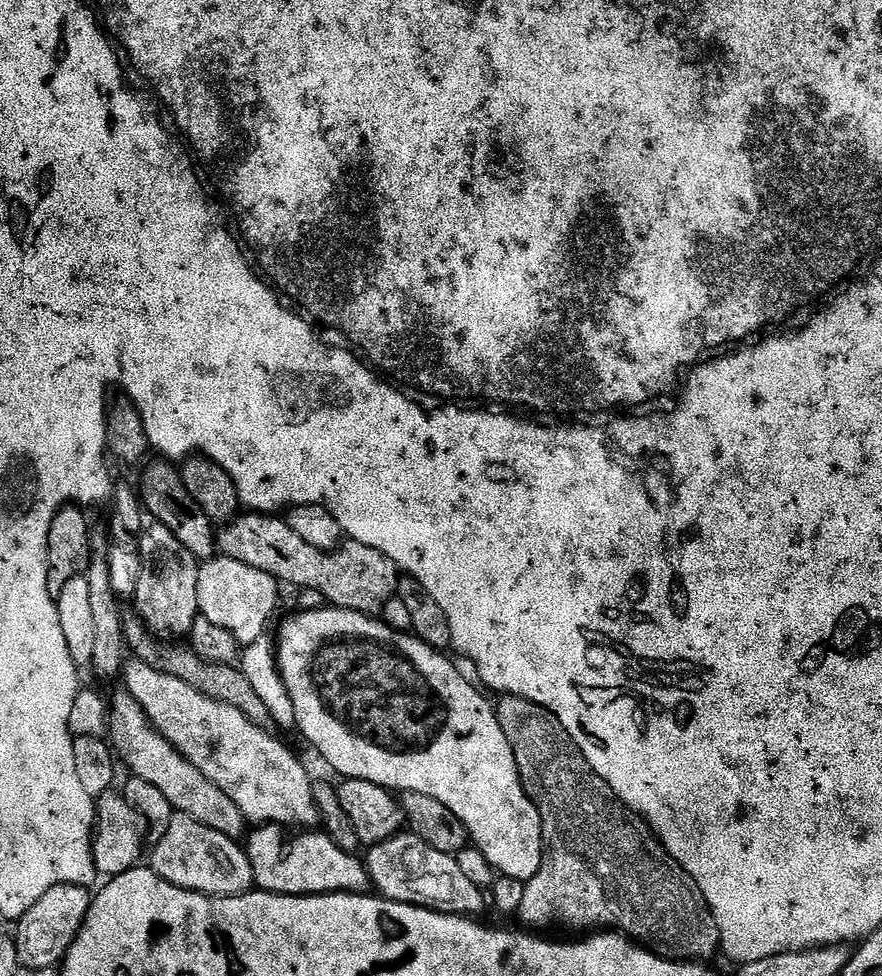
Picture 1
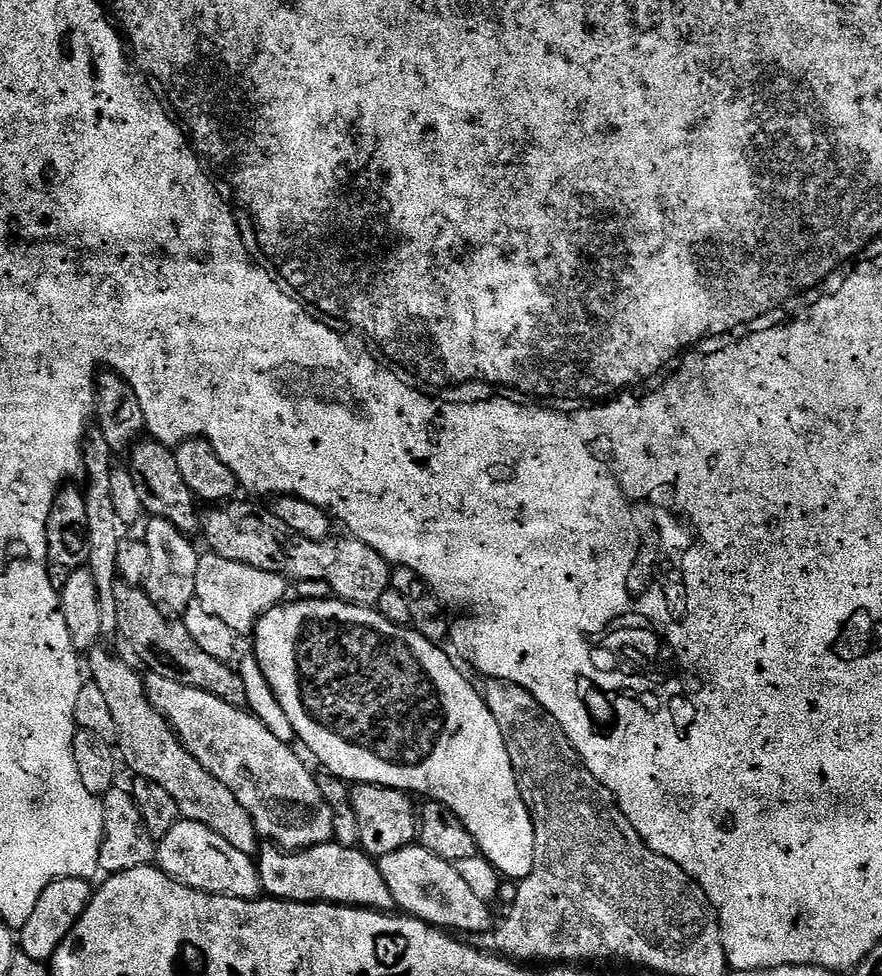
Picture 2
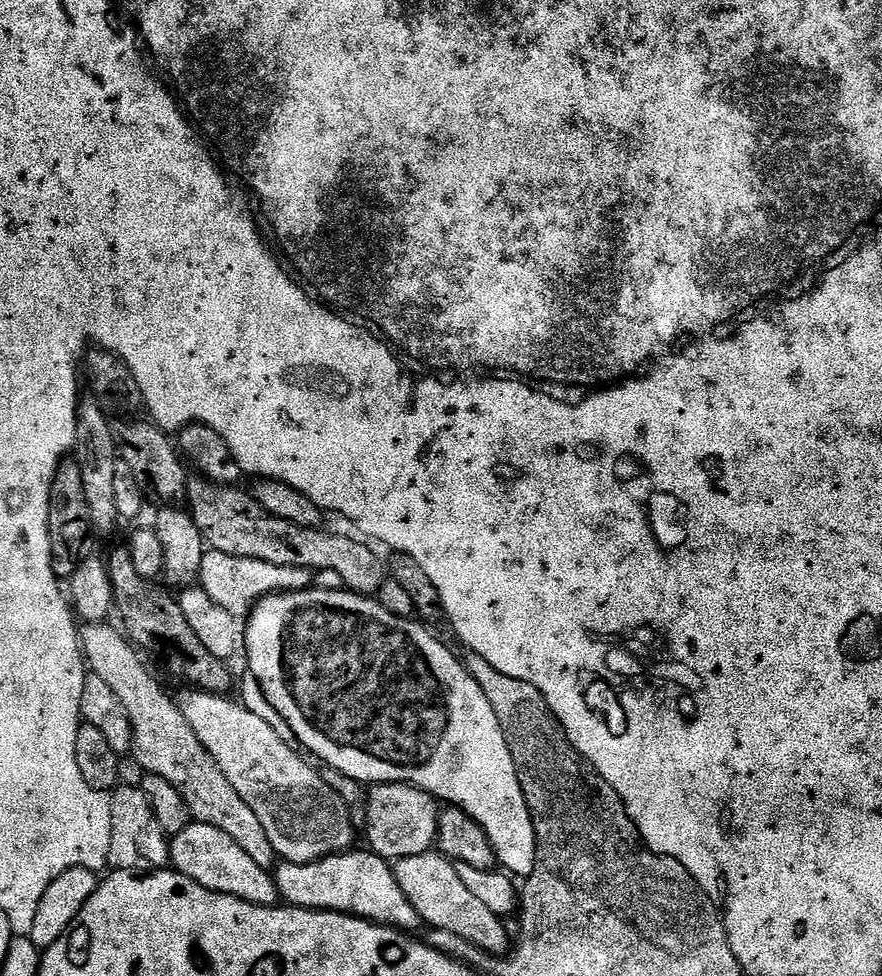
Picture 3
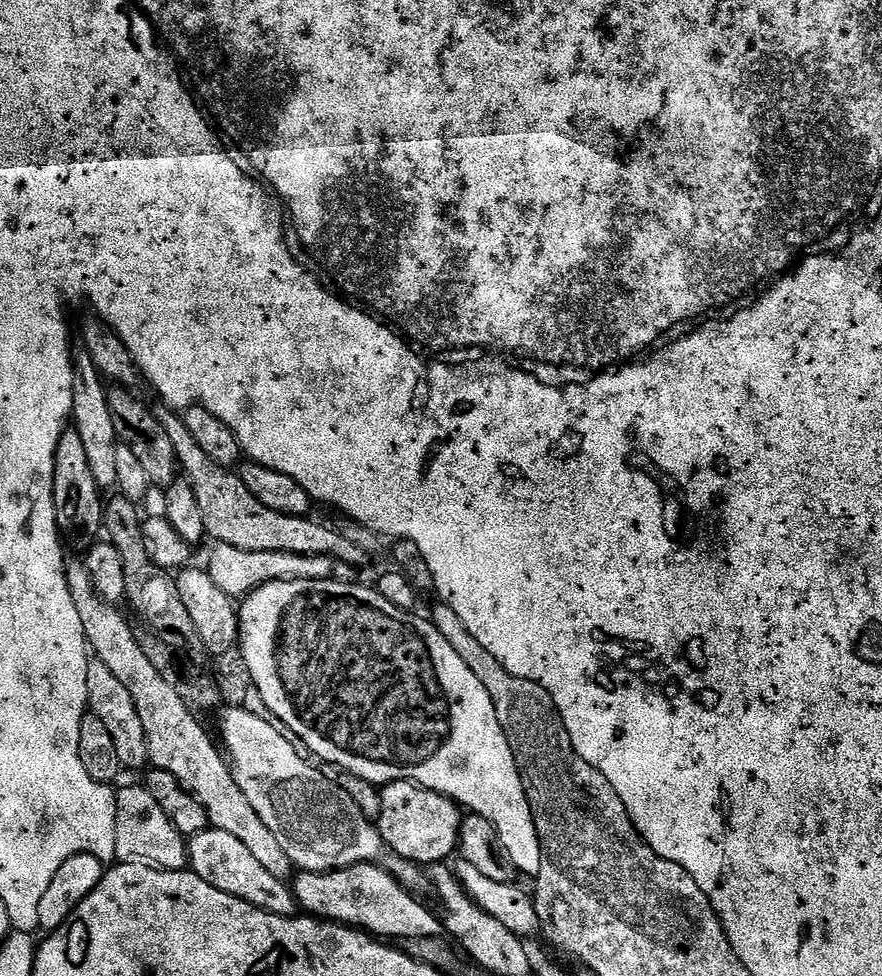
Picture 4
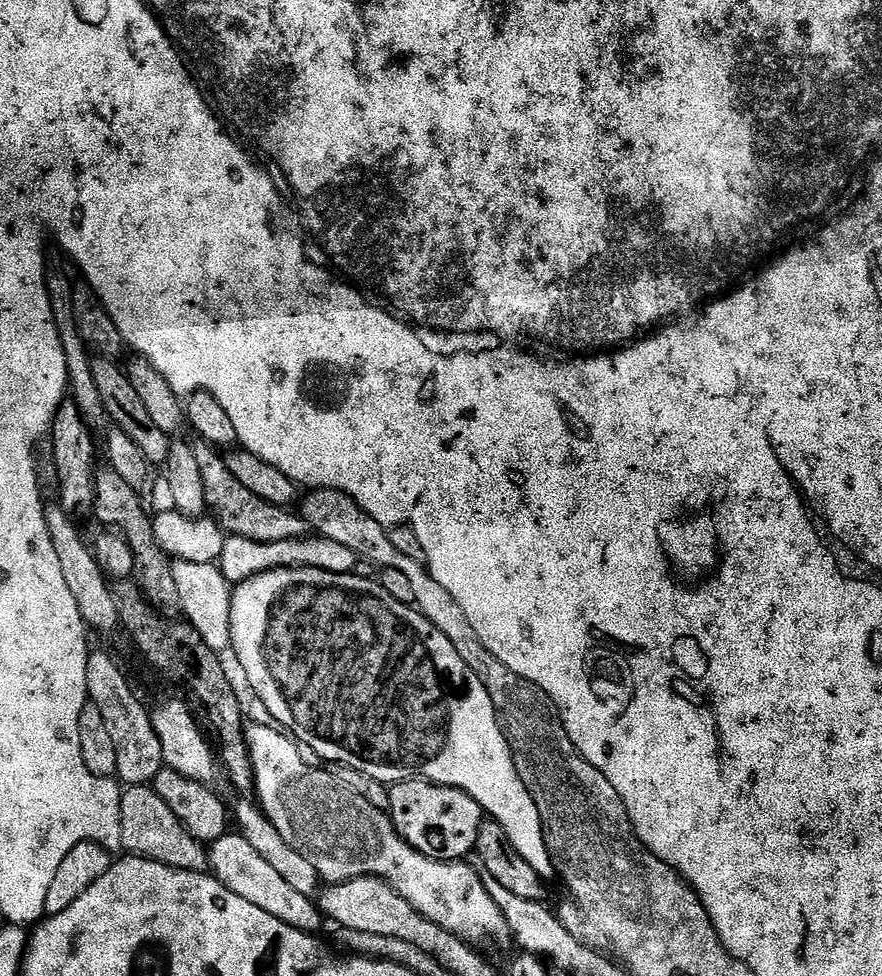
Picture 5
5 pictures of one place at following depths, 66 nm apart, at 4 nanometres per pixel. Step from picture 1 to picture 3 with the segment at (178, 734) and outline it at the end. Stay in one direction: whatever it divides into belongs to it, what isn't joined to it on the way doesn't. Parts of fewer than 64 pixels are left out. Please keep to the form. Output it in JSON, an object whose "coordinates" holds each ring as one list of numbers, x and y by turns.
{"coordinates":[[188,690,178,703,186,722,198,734,198,742,206,746,222,774,230,778,230,786,242,794,242,802,258,814,258,822,262,822,277,857,289,864,309,864,349,851,355,845,356,828,347,802,258,714,250,714,243,704,228,699,232,698]]}

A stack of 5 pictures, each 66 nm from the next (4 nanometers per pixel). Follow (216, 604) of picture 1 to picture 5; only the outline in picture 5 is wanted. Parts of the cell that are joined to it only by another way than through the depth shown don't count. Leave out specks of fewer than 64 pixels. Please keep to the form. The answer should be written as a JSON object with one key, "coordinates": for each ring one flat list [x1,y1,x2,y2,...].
{"coordinates":[[309,534,302,540,287,540,286,542,254,542,250,538,228,536,222,546,218,561,221,574,233,586,263,572,279,568,317,568,334,574,343,572,352,574,357,571,356,564,358,565,358,557,346,546,341,546,338,542,330,542,323,536,315,534]]}

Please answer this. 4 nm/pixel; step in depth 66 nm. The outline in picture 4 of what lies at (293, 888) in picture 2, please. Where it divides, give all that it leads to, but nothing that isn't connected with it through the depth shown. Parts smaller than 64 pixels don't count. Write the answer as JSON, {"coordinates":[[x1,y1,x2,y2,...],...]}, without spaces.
{"coordinates":[[379,863,355,864,333,872,301,871,299,875,294,883,296,902,307,915,359,928,388,942,401,942,408,938,438,939,445,935,443,919,437,913,435,916,416,897,419,895,405,888]]}

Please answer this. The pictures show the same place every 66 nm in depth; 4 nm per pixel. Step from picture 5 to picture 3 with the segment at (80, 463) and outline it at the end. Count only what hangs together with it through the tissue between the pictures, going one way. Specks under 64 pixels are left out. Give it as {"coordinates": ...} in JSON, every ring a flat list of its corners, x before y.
{"coordinates":[[74,460,61,461,51,484,51,500,48,507,48,533,51,538,52,559,50,570,56,577,70,580,74,570,95,551,90,536,94,534,91,523,90,509,86,501,86,493,82,474]]}

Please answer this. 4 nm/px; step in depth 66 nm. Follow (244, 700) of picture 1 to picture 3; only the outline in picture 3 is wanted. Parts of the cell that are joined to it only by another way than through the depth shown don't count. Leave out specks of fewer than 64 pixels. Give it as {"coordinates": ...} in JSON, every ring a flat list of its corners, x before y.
{"coordinates":[[127,547,120,548,112,557,107,557,108,573,112,578,112,589,116,599,114,608,120,612,119,623,129,641,137,649,145,653,157,652,168,663,168,668,176,676,182,676,193,689,213,694,228,694,234,688,232,676,228,673,229,665,223,660,214,658,198,634,186,622,186,614,182,614,182,606,175,595,167,592,167,587,159,588,156,580,144,580,134,566,134,558]]}

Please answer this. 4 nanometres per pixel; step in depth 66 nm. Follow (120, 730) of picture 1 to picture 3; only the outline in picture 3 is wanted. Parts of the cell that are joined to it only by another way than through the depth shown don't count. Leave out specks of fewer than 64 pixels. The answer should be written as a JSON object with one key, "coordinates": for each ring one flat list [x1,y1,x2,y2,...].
{"coordinates":[[108,622,85,623,79,629,80,646,91,675,105,679,130,718,131,755,136,756,147,775,166,778,166,782,182,794,193,821,214,826,222,830,222,834,230,834,230,838,234,838,258,866,275,869,278,857,266,830,262,830,262,822,258,822,258,814,254,814,254,810,242,802,242,794,230,786,230,778,222,774,206,746,198,742,198,734,194,734,190,722,186,722,179,703,164,693,163,686,140,661,141,653,133,647,127,635,119,627,111,628,110,625]]}

